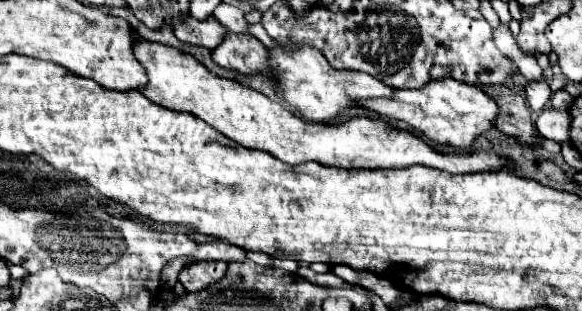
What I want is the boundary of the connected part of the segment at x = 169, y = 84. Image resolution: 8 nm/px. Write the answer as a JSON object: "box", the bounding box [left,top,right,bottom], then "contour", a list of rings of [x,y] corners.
{"box":[134,40,510,174],"contour":[[[138,40],[134,44],[134,54],[138,62],[146,68],[148,84],[140,90],[152,102],[176,110],[188,112],[220,134],[226,134],[234,142],[242,144],[250,150],[268,152],[274,158],[290,166],[298,166],[304,162],[320,162],[324,166],[338,166],[338,168],[408,168],[408,166],[428,166],[436,170],[444,170],[450,174],[476,174],[476,172],[494,172],[510,168],[510,158],[494,152],[472,148],[466,154],[440,154],[422,138],[408,130],[400,130],[390,126],[384,120],[370,120],[354,116],[346,122],[326,124],[326,122],[308,122],[280,104],[272,102],[264,94],[236,82],[218,78],[206,66],[202,66],[194,56],[184,54],[172,46],[164,46],[158,42],[144,42]]]}

